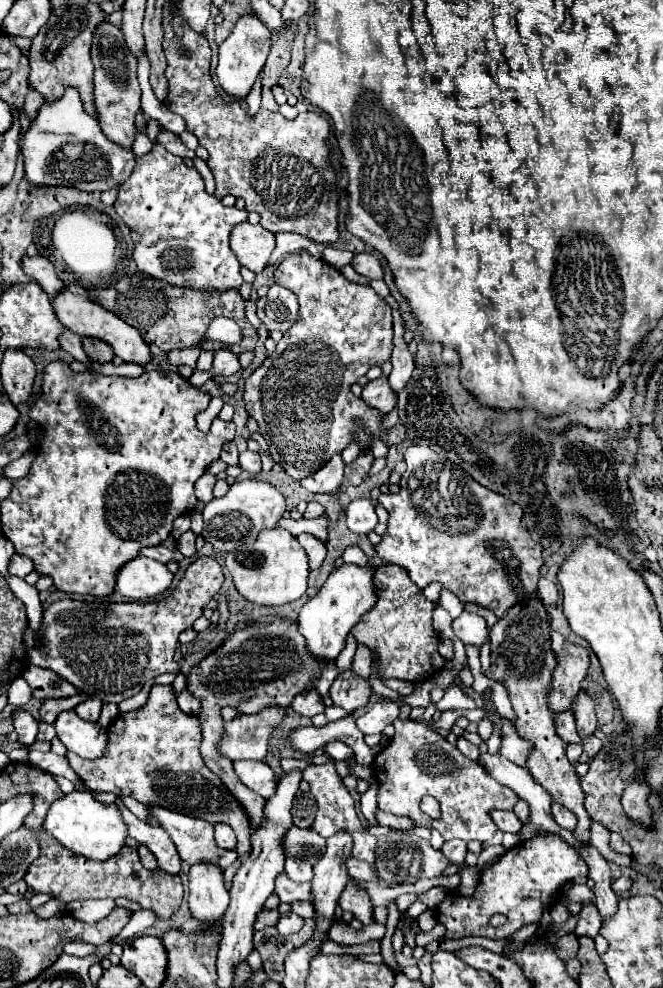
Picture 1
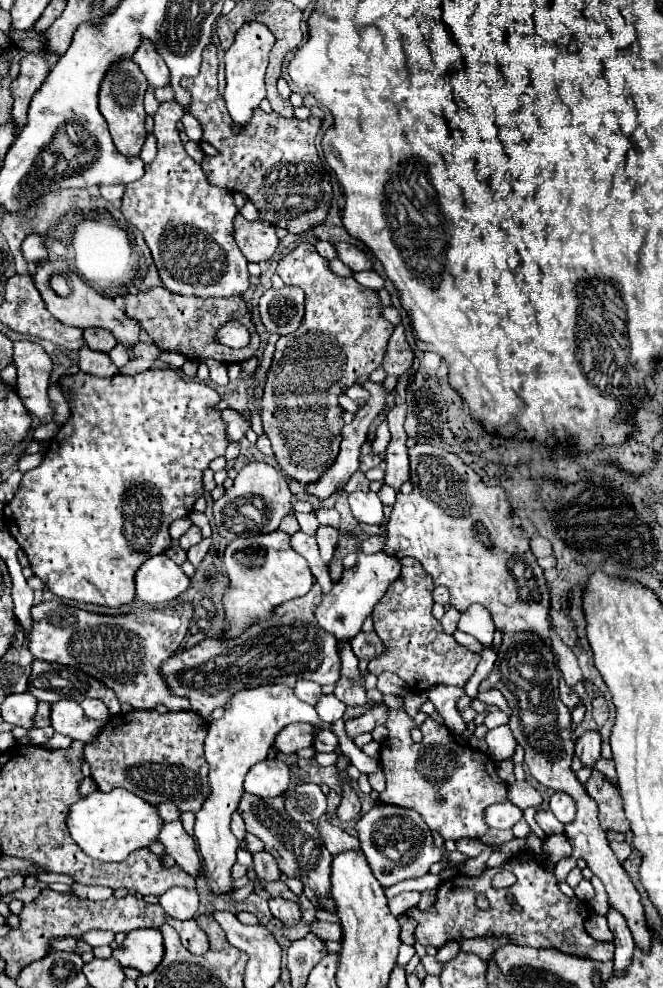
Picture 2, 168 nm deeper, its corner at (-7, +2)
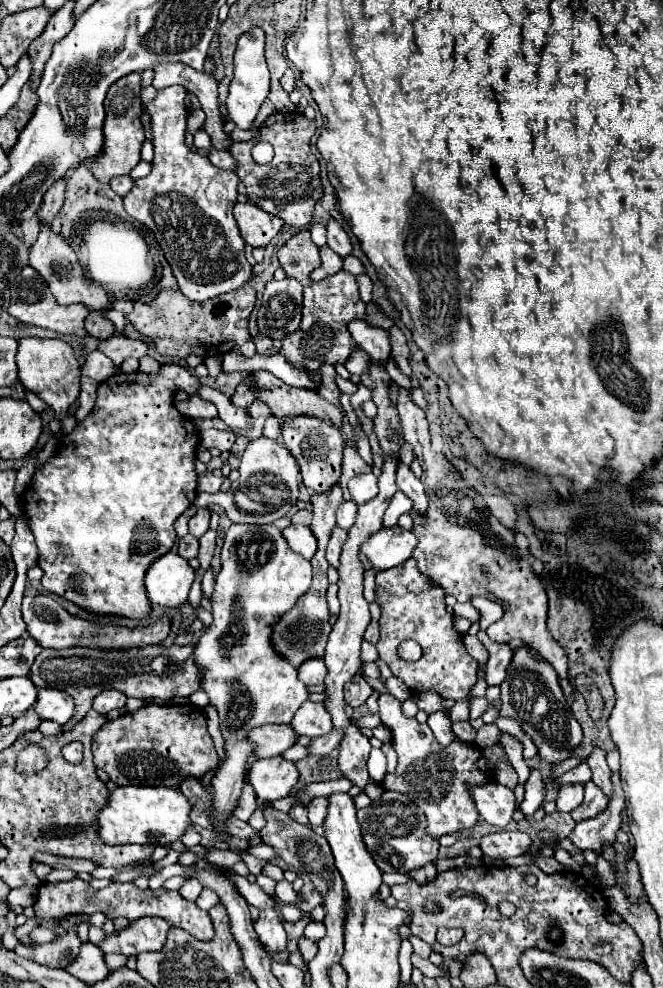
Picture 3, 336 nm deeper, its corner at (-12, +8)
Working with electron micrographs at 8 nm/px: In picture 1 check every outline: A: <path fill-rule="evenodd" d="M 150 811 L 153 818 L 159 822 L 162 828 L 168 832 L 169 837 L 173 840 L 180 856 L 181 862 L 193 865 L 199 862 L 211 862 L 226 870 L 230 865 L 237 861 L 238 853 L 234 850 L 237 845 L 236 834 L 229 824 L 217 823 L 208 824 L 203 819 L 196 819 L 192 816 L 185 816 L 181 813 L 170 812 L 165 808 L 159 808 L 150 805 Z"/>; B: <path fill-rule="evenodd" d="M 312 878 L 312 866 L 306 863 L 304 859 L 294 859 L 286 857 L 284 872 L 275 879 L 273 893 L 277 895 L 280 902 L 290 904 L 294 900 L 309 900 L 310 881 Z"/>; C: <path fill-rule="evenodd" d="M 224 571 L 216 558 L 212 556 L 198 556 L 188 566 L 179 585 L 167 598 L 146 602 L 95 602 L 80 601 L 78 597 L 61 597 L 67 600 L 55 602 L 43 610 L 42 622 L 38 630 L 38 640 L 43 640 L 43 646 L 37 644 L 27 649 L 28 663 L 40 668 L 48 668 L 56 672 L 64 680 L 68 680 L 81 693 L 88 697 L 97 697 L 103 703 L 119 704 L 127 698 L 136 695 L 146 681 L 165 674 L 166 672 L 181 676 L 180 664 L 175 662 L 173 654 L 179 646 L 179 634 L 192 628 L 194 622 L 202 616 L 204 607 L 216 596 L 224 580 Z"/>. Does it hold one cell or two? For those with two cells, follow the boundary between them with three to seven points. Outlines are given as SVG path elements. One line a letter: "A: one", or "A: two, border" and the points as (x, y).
A: two, border (214, 825), (214, 841), (220, 847), (233, 849)
B: two, border (284, 870), (284, 873), (293, 881), (307, 883)
C: one

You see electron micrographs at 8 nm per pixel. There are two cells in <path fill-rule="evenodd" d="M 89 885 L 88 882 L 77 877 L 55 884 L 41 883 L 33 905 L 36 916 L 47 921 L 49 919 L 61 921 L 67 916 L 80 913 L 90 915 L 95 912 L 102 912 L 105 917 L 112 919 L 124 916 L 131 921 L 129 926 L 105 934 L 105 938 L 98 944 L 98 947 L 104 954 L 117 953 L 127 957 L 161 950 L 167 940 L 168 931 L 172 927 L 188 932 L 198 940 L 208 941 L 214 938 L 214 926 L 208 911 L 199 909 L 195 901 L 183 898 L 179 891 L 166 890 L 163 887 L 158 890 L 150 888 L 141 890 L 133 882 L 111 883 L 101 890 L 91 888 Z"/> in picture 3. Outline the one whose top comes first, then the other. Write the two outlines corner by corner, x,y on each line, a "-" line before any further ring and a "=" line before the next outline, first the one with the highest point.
77,877
55,884
41,883
38,887
37,899
33,905
36,916
47,921
49,919
61,921
67,916
79,915
80,913
90,915
95,912
102,912
105,917
108,916
112,919
124,916
129,921
154,916
164,918
164,920
171,922
172,927
188,932
198,940
208,941
214,938
214,926
208,911
199,909
195,901
183,898
179,891
166,890
163,887
158,890
151,890
150,888
141,890
133,882
111,883
107,888
101,890
91,888
89,885
88,882
=
141,917
129,926
105,934
98,944
104,954
117,953
125,956
161,950
167,940
171,922
159,917

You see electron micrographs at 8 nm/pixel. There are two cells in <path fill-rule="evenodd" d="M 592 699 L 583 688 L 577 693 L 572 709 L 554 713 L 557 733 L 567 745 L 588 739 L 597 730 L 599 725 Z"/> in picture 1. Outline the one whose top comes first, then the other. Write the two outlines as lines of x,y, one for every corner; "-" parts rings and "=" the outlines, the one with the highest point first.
583,688
577,693
573,702
573,715
576,721
576,735
580,739
588,739
597,730
598,719
596,717
594,702
589,693
=
572,709
554,713
554,721
557,733
567,745
581,741
580,737
576,735
576,721

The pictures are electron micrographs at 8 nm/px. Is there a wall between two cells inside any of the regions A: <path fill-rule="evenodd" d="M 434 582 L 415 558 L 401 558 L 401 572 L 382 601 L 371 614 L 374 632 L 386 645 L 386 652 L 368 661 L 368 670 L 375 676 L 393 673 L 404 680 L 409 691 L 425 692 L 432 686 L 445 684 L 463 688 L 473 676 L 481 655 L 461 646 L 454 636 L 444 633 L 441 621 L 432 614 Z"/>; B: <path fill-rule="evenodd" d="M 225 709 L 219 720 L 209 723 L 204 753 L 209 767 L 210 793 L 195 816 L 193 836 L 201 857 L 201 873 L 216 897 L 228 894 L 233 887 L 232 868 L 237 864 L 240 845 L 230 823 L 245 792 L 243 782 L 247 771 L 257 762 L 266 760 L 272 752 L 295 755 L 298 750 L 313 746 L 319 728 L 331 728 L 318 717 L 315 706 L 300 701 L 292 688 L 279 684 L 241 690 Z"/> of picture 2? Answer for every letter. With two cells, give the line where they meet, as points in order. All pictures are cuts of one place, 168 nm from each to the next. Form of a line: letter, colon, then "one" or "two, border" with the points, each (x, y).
A: one
B: two, border (318, 728), (309, 722), (289, 723), (275, 736), (272, 751)

